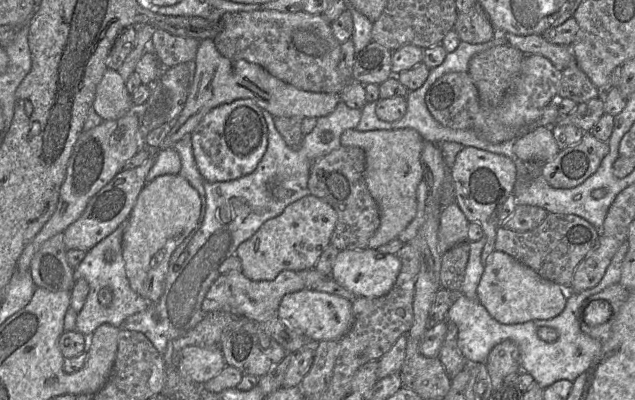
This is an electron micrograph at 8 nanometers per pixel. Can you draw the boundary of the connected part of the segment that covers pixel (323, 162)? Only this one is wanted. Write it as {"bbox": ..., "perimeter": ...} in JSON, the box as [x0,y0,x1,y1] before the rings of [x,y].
{"bbox":[307,146,380,251],"perimeter":[[[341,146],[316,158],[310,166],[307,185],[310,194],[329,203],[337,214],[330,245],[339,251],[368,248],[369,240],[380,225],[378,205],[364,179],[365,164],[365,152],[362,148]]]}

